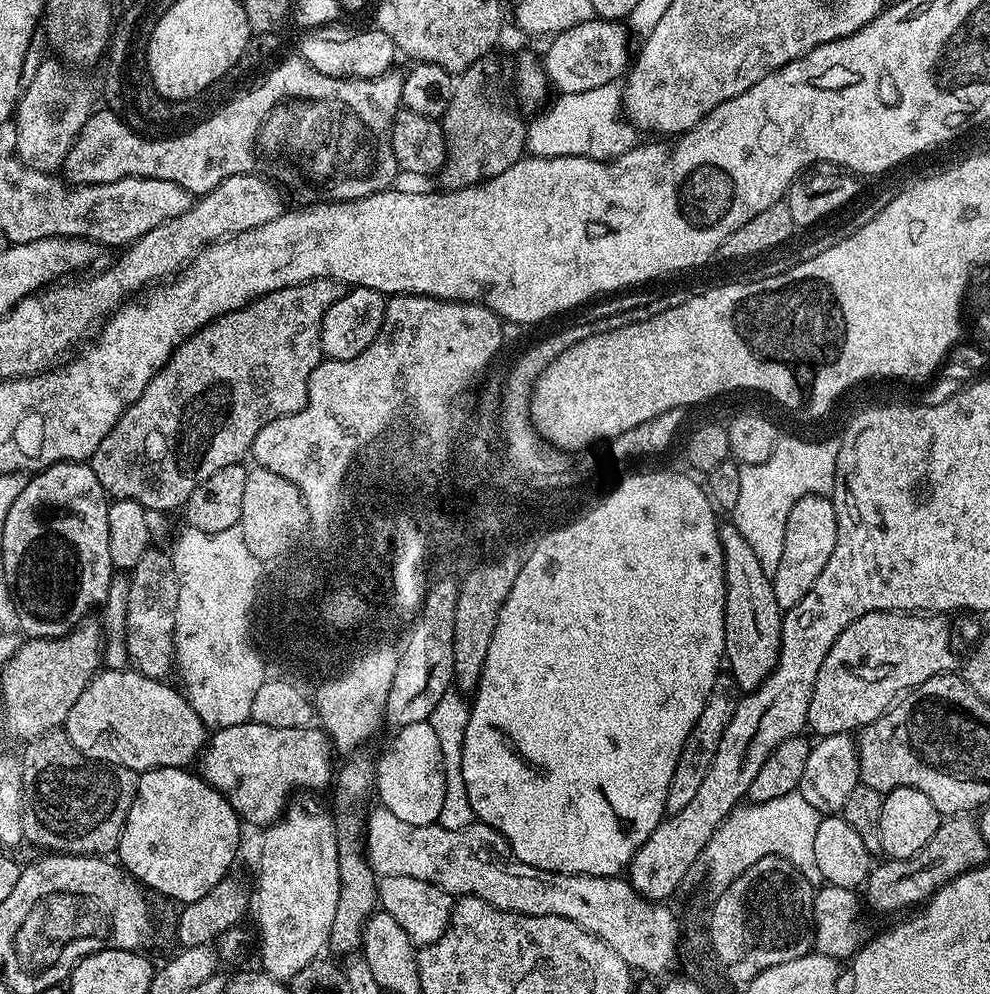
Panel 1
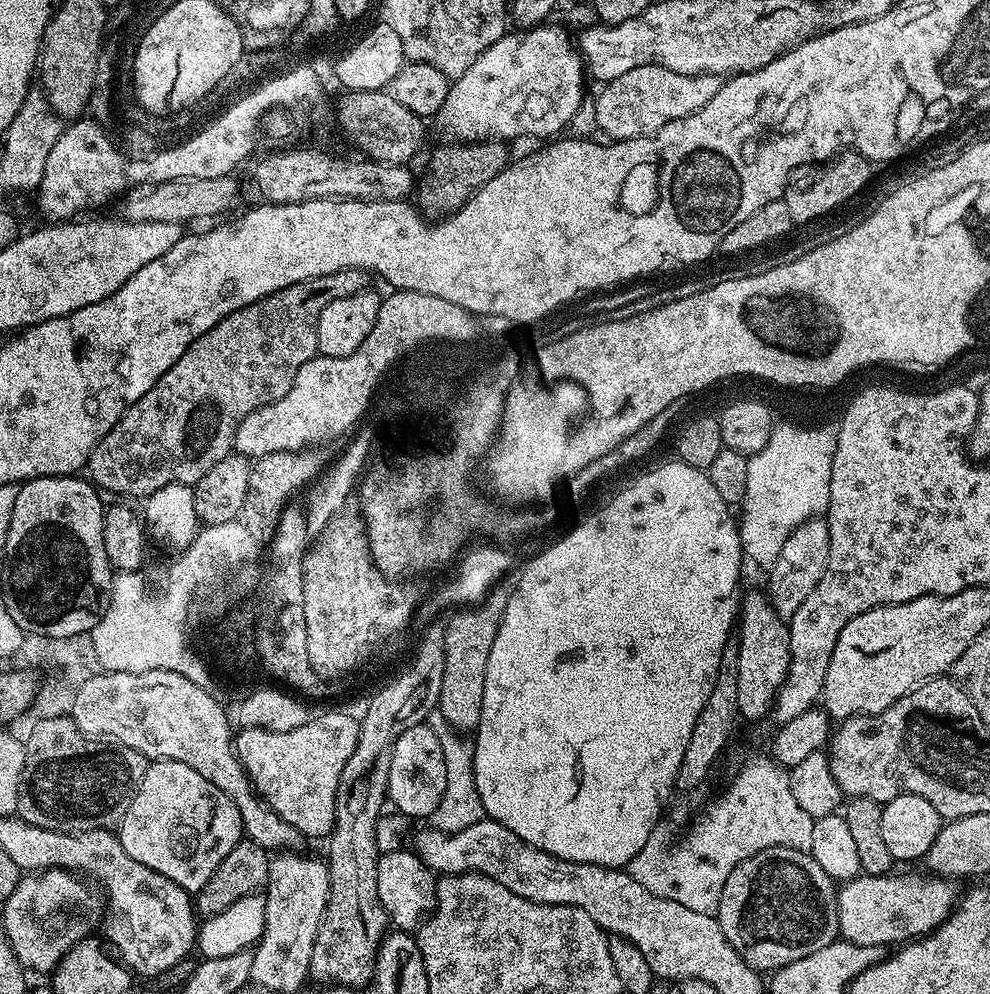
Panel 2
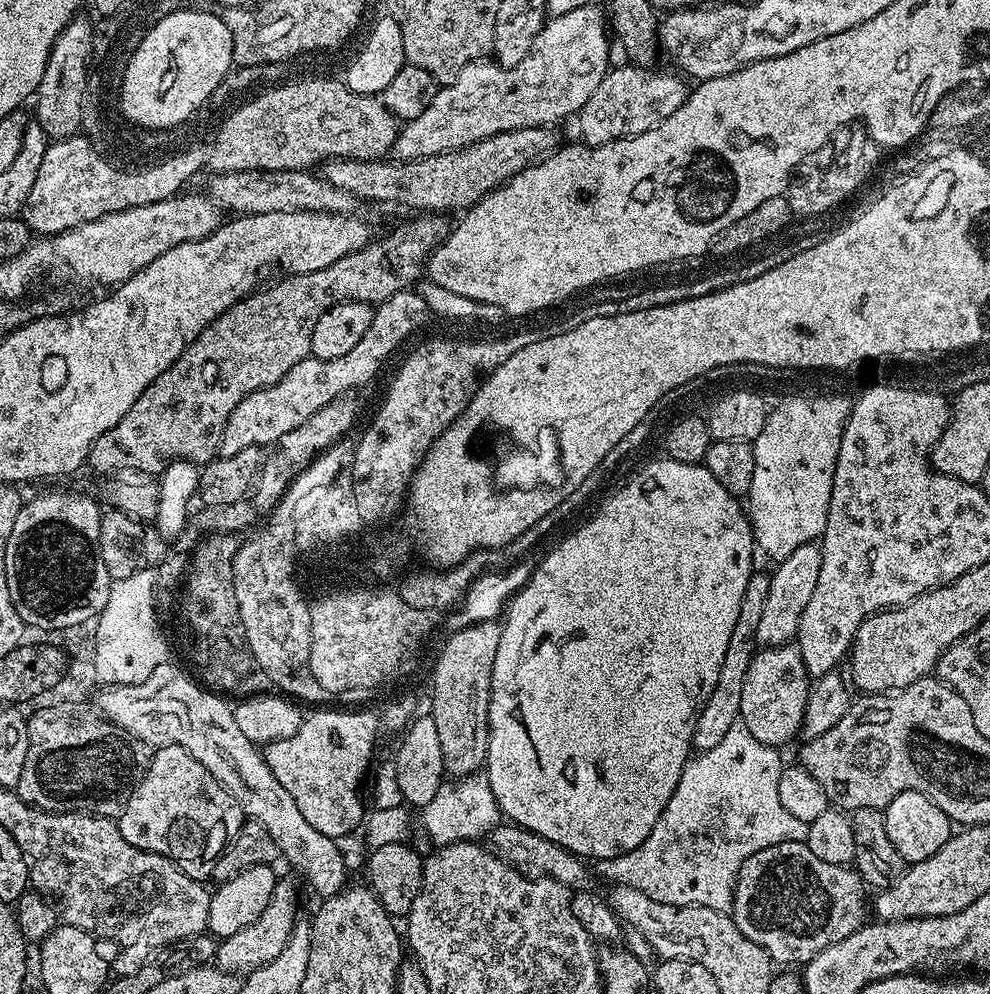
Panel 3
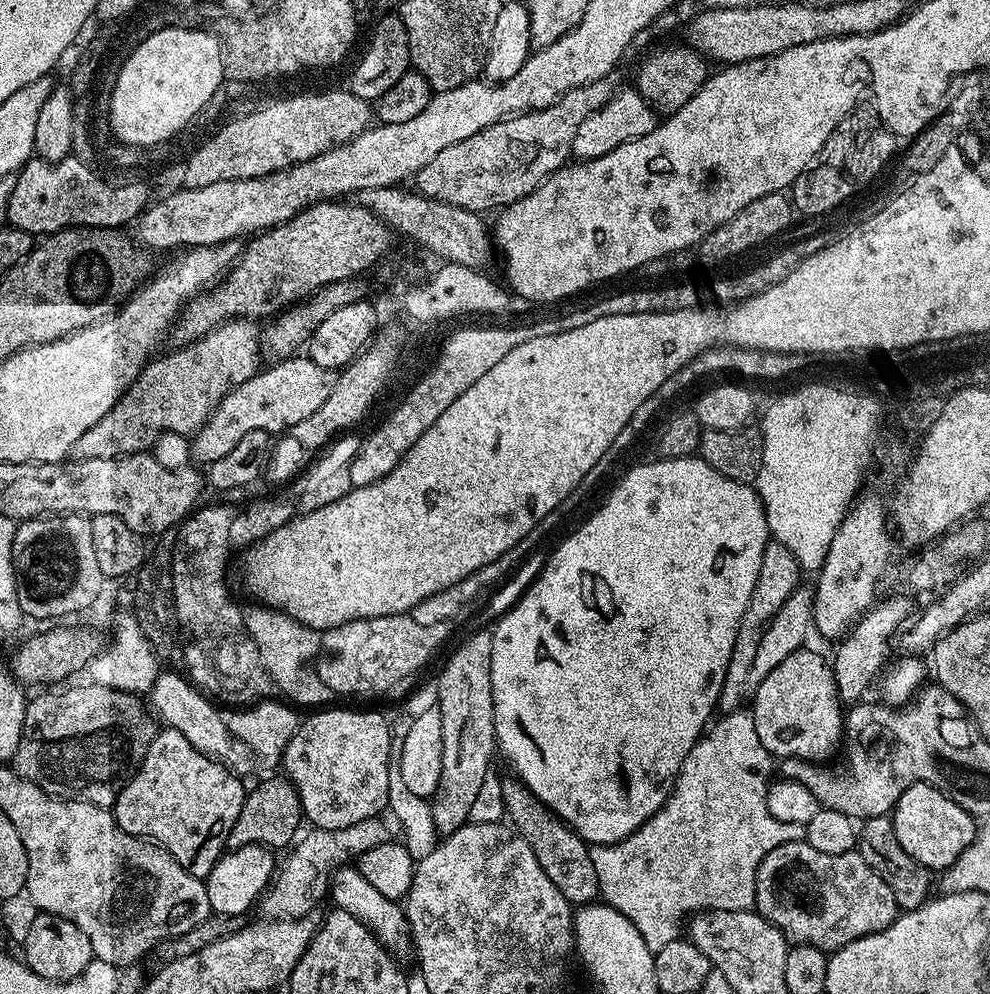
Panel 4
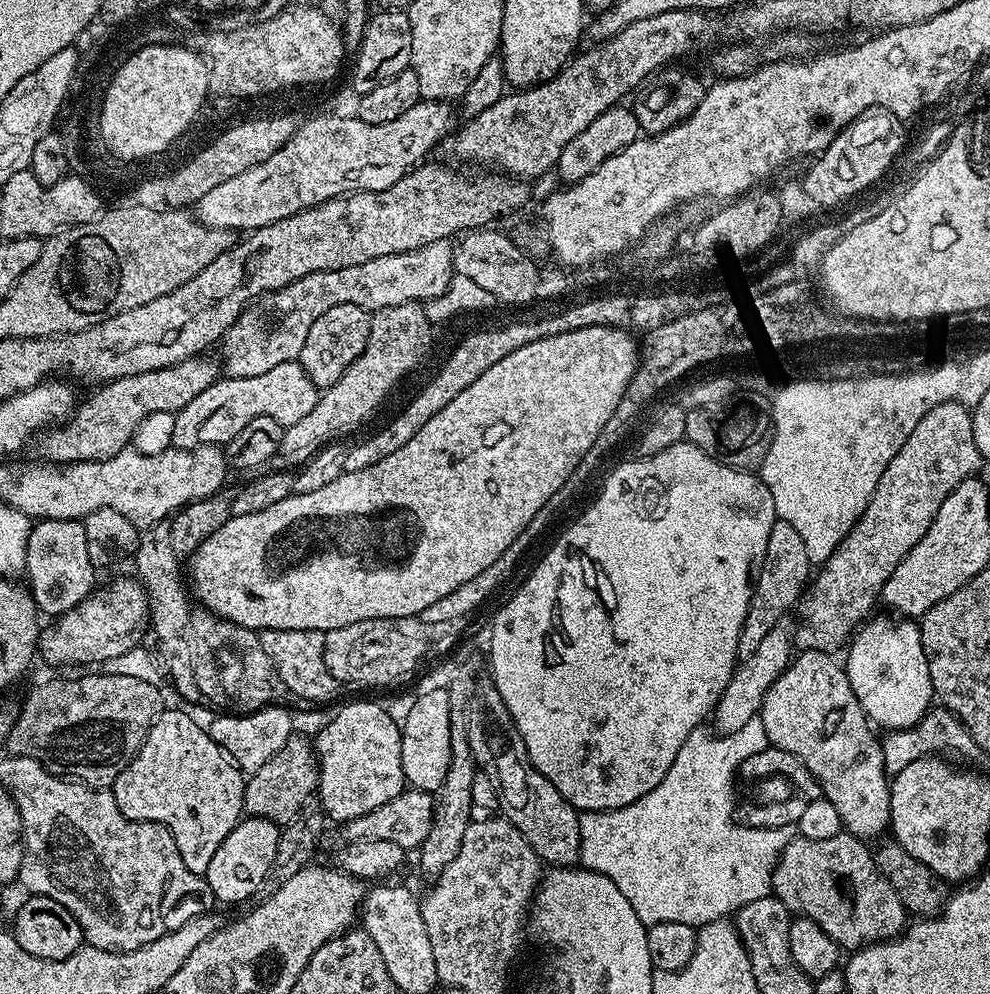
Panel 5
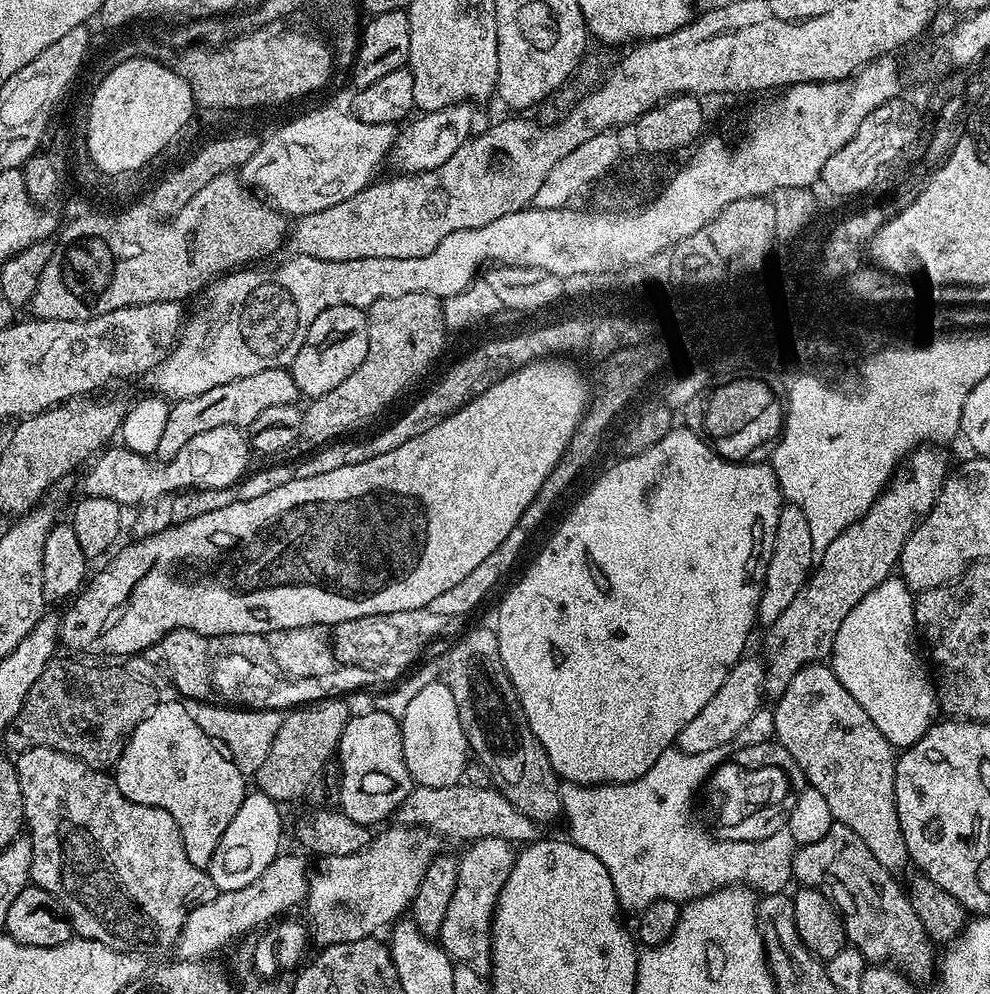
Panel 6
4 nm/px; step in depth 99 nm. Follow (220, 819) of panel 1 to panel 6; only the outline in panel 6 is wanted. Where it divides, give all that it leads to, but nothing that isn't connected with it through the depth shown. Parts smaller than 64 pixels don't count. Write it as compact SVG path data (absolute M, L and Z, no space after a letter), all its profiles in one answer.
M176 700L169 704L157 703L154 711L138 722L134 734L130 734L122 754L116 759L114 779L118 790L122 790L130 802L166 810L166 814L178 822L178 830L186 846L186 858L190 858L194 866L207 869L214 858L214 850L218 850L218 842L222 842L222 834L226 834L226 826L230 826L234 814L238 814L238 806L242 806L246 795L246 778L220 745L198 727L194 718L190 718L187 703Z

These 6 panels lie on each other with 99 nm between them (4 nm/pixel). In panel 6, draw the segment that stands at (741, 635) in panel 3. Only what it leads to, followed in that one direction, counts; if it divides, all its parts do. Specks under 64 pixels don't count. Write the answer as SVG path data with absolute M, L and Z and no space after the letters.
M785 503L780 510L778 530L774 534L774 546L770 554L770 562L766 566L764 588L760 591L760 601L756 611L756 619L767 626L778 622L778 618L786 611L786 606L794 602L798 590L807 582L814 567L814 542L810 539L810 522L806 522L806 514L798 510L798 506Z

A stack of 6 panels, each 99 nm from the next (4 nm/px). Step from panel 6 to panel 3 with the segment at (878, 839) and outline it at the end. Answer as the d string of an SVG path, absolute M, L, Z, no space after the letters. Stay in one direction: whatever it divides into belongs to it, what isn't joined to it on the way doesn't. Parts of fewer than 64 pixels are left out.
M795 643L779 644L777 648L761 647L746 670L746 682L742 682L740 719L746 730L750 730L758 742L773 746L797 739L804 721L809 687L810 677Z

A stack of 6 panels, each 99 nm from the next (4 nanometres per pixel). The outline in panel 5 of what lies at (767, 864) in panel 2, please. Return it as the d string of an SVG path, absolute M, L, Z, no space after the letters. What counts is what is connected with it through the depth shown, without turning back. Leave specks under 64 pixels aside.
M841 830L834 834L834 838L818 838L811 840L802 835L797 835L782 850L778 862L772 871L771 895L777 896L786 905L789 913L796 916L808 916L841 949L855 950L866 944L878 944L882 940L890 940L893 936L899 936L906 927L906 913L898 894L894 894L894 886L886 882L886 878L878 870L873 849L865 841L851 836L849 832Z

